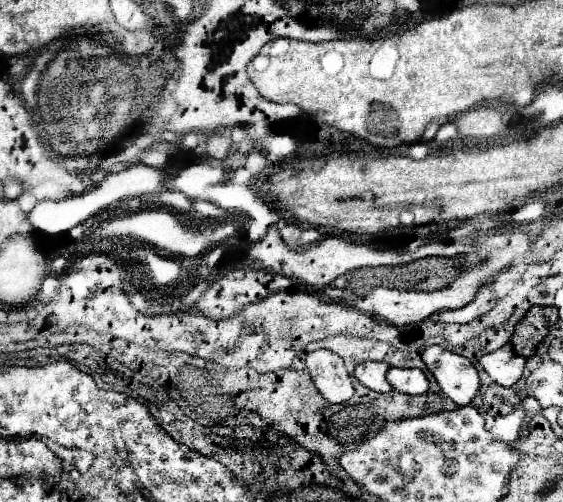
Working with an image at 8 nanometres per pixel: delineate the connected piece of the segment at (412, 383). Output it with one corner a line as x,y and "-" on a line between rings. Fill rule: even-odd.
391,367
387,371
387,381
391,383
391,387
399,393
407,393
407,395
423,395
429,389
427,377
421,369
399,369
399,367

